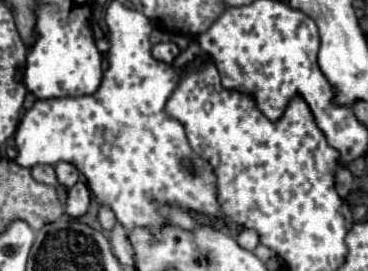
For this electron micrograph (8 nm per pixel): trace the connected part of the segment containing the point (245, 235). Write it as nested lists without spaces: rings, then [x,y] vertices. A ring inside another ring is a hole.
[[[242,229],[242,231],[238,233],[236,241],[240,243],[240,247],[244,247],[244,249],[248,249],[248,251],[254,251],[254,247],[258,245],[258,235],[256,235],[256,231],[252,231],[252,229]]]

